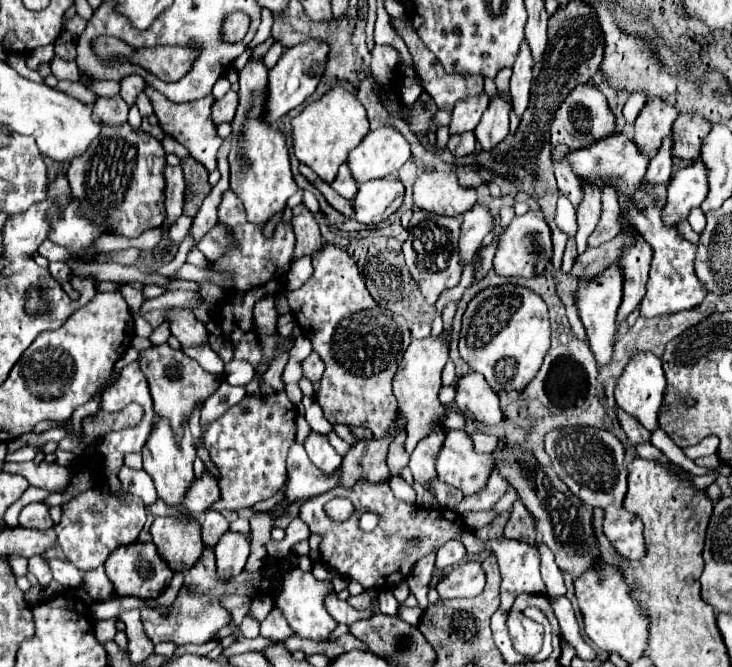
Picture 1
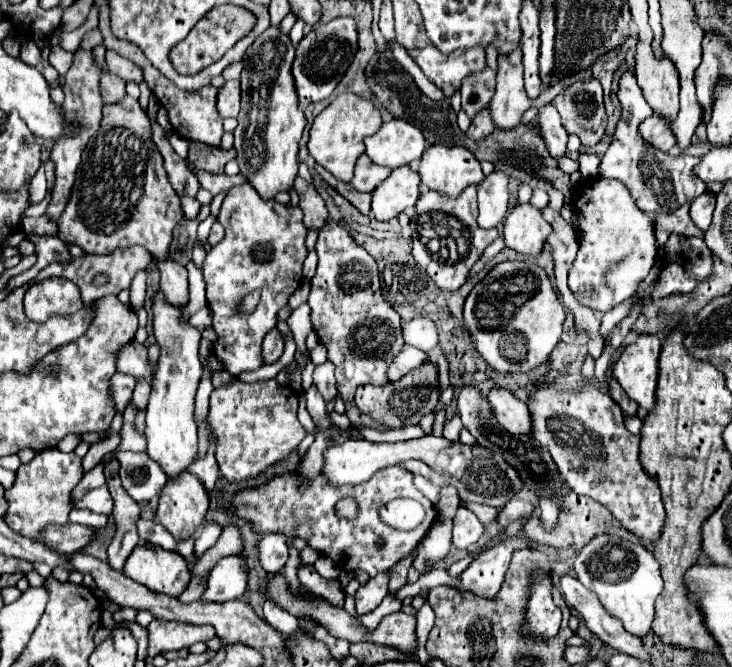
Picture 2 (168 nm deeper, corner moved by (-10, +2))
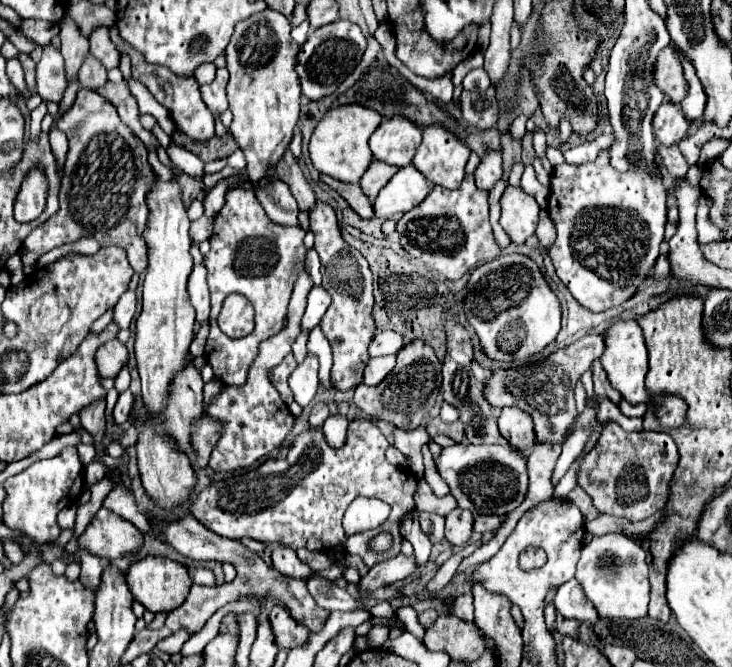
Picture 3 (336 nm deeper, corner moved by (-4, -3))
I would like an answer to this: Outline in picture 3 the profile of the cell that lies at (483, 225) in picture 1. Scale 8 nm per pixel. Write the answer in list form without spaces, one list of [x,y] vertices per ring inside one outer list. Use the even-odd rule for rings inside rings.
[[[488,152],[474,172],[476,188],[490,192],[500,178],[502,178],[502,154],[500,152]]]

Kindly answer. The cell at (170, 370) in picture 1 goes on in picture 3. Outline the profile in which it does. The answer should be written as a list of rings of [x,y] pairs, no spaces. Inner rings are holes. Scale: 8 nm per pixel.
[[[110,340],[98,348],[96,354],[98,372],[104,378],[116,378],[124,366],[128,366],[128,350],[120,340]]]

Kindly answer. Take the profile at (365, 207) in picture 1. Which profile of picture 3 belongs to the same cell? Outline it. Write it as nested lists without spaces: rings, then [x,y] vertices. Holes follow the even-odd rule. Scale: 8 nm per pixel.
[[[412,164],[400,168],[378,192],[374,200],[374,214],[378,218],[390,218],[396,212],[408,212],[418,206],[430,190],[430,182],[426,182],[426,178]]]

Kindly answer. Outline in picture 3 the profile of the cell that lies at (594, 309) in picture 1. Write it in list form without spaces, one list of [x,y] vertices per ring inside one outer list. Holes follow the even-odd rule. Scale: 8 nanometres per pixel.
[[[604,150],[596,162],[582,166],[556,166],[550,182],[548,212],[558,236],[548,250],[548,256],[552,258],[558,278],[566,284],[576,302],[590,312],[604,312],[612,306],[620,306],[632,298],[638,286],[646,280],[660,254],[666,224],[666,186],[662,182],[662,174],[652,170],[618,172],[608,164],[608,154]]]

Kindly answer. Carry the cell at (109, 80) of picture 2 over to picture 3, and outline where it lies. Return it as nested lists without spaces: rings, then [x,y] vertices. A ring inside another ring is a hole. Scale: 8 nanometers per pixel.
[[[90,54],[90,58],[86,58],[86,62],[82,64],[82,70],[78,74],[80,86],[86,90],[98,90],[108,82],[106,76],[106,68]]]

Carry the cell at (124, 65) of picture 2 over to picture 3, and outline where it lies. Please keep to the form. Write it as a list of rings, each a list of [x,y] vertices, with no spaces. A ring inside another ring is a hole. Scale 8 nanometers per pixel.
[[[106,26],[94,30],[88,40],[90,40],[90,54],[94,58],[98,58],[104,64],[106,70],[112,70],[112,68],[118,68],[120,66],[120,52],[110,42],[108,28]]]

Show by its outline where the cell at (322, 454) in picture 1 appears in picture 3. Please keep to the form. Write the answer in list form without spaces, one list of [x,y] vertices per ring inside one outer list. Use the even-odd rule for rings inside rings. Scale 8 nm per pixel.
[[[306,356],[306,360],[292,372],[290,388],[294,392],[294,400],[304,408],[310,404],[314,394],[318,392],[318,360],[314,356]]]

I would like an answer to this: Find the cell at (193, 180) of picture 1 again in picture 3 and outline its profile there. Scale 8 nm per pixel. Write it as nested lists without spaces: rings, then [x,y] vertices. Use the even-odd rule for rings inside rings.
[[[174,130],[172,134],[172,140],[176,146],[182,146],[186,150],[190,150],[192,154],[200,156],[204,162],[212,162],[212,160],[220,160],[220,158],[226,158],[230,156],[232,152],[236,152],[236,142],[234,138],[230,138],[230,134],[226,134],[224,138],[210,138],[206,142],[194,142],[194,140],[188,140],[184,138],[184,134],[178,134],[178,130]]]

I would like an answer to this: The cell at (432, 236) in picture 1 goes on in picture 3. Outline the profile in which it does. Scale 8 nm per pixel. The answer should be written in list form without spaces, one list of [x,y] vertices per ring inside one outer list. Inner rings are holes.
[[[466,174],[462,186],[456,190],[434,186],[422,204],[398,220],[396,230],[402,248],[412,256],[420,256],[426,266],[450,282],[460,280],[476,264],[494,260],[500,254],[488,222],[488,194],[474,186],[472,174]]]

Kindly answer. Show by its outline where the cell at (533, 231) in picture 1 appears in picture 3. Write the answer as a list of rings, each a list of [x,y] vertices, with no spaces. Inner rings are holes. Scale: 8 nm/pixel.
[[[508,186],[500,198],[502,218],[500,226],[510,236],[512,244],[524,244],[536,230],[540,206],[522,188]]]

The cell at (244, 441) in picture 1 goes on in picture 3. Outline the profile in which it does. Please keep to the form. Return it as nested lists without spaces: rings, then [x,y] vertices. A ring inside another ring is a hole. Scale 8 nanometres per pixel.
[[[302,270],[302,274],[296,280],[296,286],[294,286],[294,292],[292,292],[288,305],[288,326],[280,334],[276,334],[260,344],[258,356],[248,370],[248,380],[244,386],[226,386],[224,384],[222,390],[210,400],[206,412],[212,420],[218,420],[222,424],[220,440],[214,446],[210,464],[208,464],[214,472],[232,472],[232,470],[252,466],[256,460],[260,460],[274,448],[280,448],[282,442],[286,440],[286,436],[292,432],[294,416],[290,414],[288,406],[282,402],[278,390],[274,390],[272,380],[270,380],[270,370],[274,366],[278,366],[284,360],[284,356],[288,356],[292,352],[292,344],[300,334],[300,318],[304,314],[306,296],[308,296],[310,288],[312,288],[312,280]]]

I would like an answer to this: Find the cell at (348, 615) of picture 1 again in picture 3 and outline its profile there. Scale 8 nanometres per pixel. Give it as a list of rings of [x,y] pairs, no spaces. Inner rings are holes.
[[[274,548],[274,552],[272,552],[272,562],[274,562],[274,568],[276,568],[276,570],[280,570],[282,574],[292,576],[292,578],[308,580],[308,576],[312,574],[310,566],[304,564],[302,560],[298,560],[298,556],[296,556],[294,550]]]

